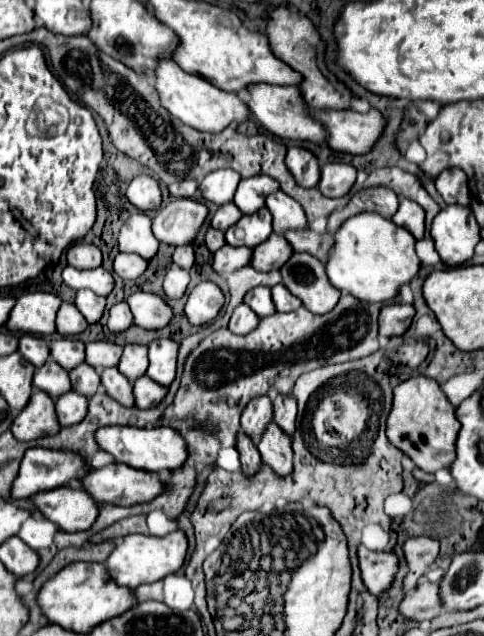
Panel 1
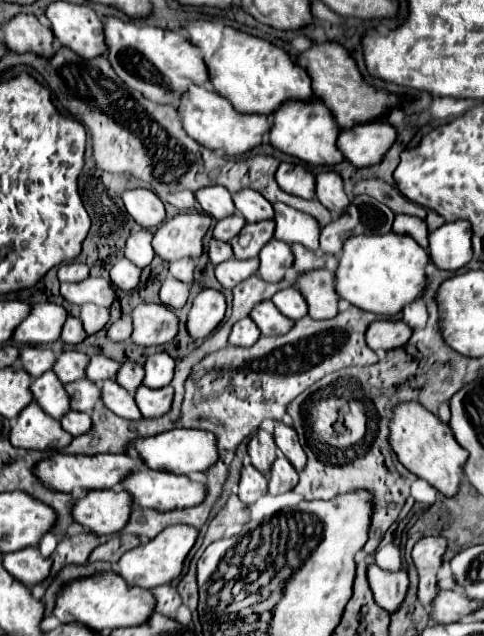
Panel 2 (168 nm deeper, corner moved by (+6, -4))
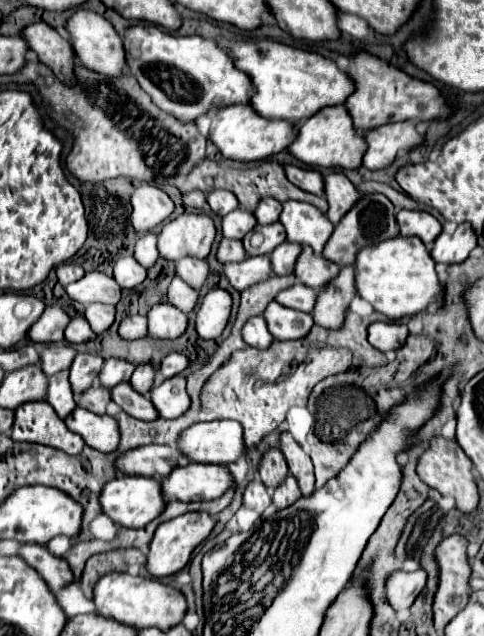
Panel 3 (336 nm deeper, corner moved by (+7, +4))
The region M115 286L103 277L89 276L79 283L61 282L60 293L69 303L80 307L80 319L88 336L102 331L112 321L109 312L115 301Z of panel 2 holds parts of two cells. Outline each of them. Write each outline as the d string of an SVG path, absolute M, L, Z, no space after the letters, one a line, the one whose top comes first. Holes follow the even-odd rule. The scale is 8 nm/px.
M89 276L79 283L61 282L60 293L71 304L82 306L91 303L110 308L115 301L115 289L110 280Z
M86 303L86 305L80 307L80 310L80 319L88 336L102 331L103 327L109 325L112 321L112 314L109 312L109 308Z

